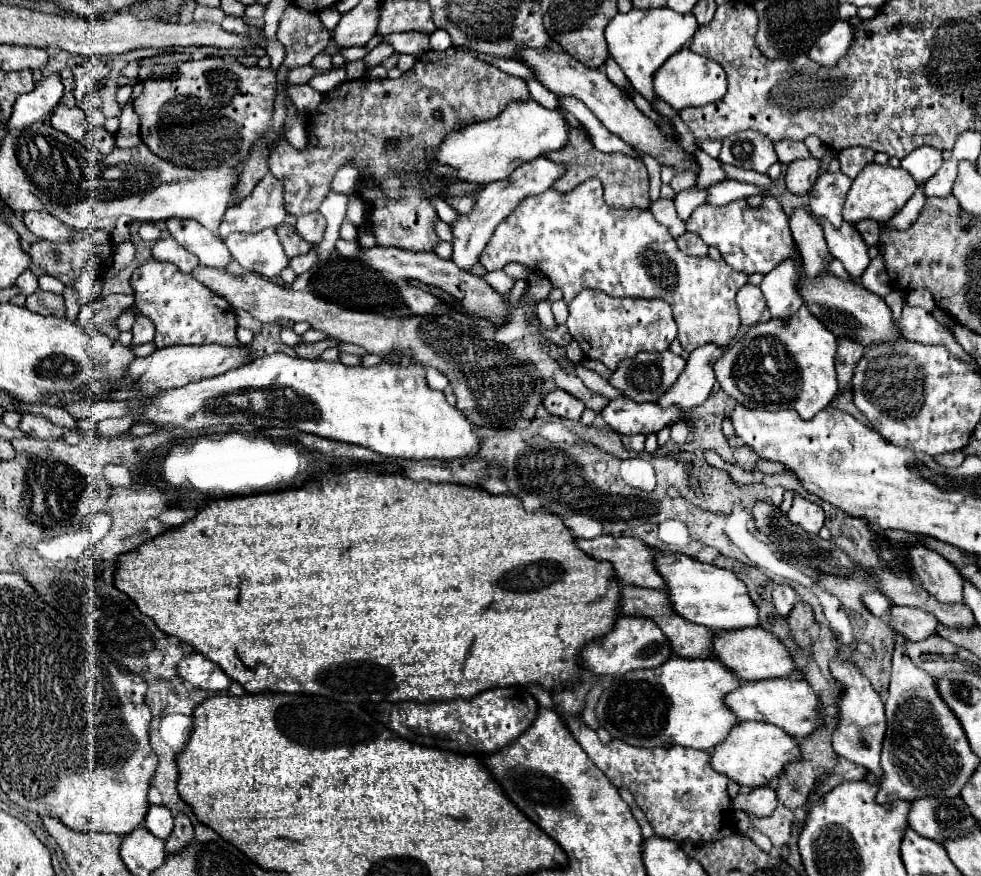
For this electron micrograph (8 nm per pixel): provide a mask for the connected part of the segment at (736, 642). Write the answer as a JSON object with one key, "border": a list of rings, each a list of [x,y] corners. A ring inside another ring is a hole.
{"border":[[[739,628],[735,632],[715,632],[713,654],[719,662],[725,664],[741,682],[755,682],[765,678],[785,678],[793,674],[795,664],[787,648],[763,628]]]}

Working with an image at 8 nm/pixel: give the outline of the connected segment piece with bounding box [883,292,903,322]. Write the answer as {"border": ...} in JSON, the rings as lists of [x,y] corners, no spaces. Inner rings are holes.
{"border":[[[889,292],[885,298],[883,298],[887,304],[889,304],[889,308],[891,308],[891,314],[893,314],[894,322],[899,320],[899,314],[901,314],[901,308],[903,308],[903,298],[901,298],[901,294],[899,292]]]}

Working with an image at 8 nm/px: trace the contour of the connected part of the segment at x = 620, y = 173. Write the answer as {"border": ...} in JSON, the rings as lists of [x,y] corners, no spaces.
{"border":[[[571,126],[571,132],[567,136],[567,144],[559,152],[547,152],[549,160],[563,160],[567,164],[567,172],[559,178],[559,184],[555,184],[557,190],[567,192],[575,188],[577,184],[585,182],[585,172],[593,178],[599,178],[603,188],[605,188],[605,200],[611,208],[649,208],[649,176],[647,168],[641,160],[635,160],[633,156],[627,154],[603,154],[595,150],[591,138],[587,132],[579,126]]]}

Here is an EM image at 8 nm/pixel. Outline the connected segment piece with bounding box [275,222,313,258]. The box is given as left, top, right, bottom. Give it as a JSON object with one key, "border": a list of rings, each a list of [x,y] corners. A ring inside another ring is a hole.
{"border":[[[283,222],[281,226],[275,228],[275,232],[277,232],[277,236],[279,236],[281,244],[283,244],[283,250],[285,250],[285,254],[287,254],[289,258],[295,258],[295,256],[299,256],[299,254],[307,254],[307,252],[311,250],[311,246],[313,246],[313,244],[305,242],[305,240],[295,232],[295,224],[291,224],[291,222]]]}

